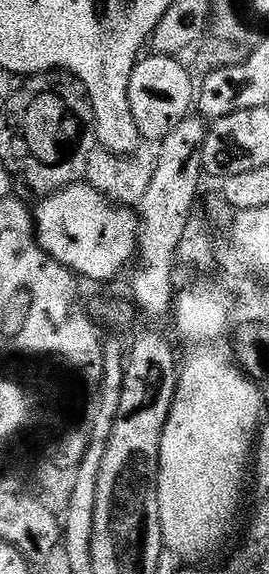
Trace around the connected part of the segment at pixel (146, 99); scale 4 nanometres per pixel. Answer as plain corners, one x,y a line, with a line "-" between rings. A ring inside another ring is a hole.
143,56
134,66
130,80
130,102
143,138
150,140
151,137
161,142
195,112
196,81
194,85
193,75
181,65
178,57
149,56

